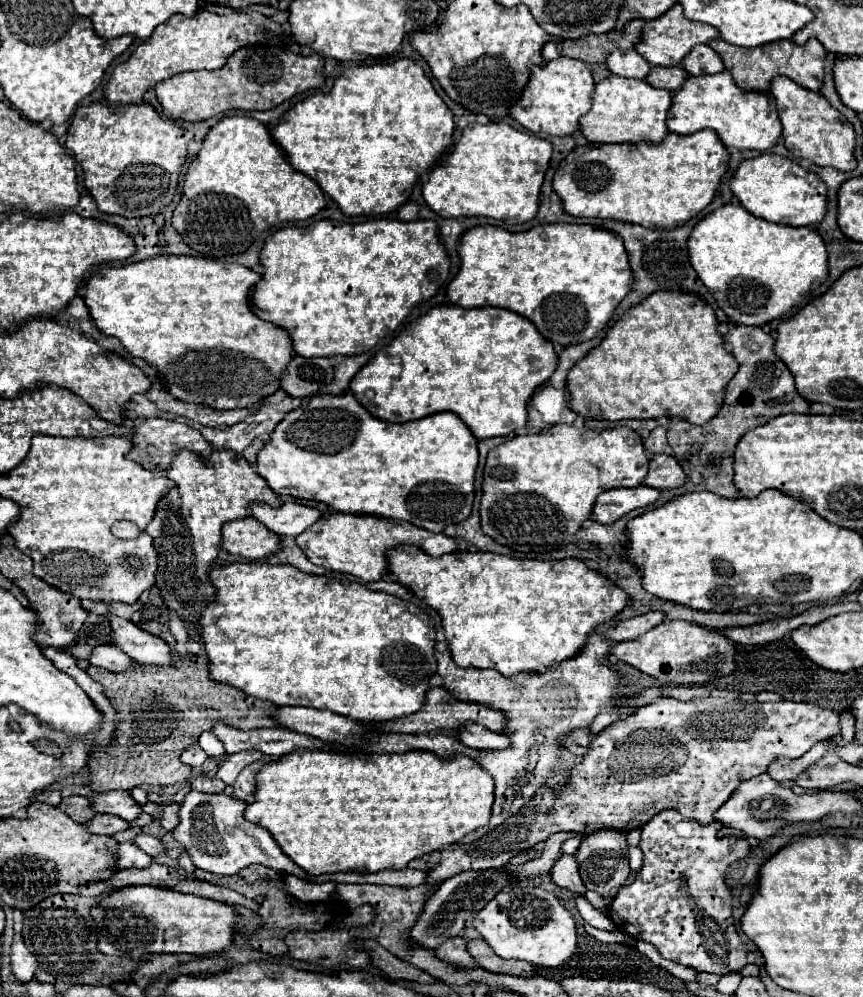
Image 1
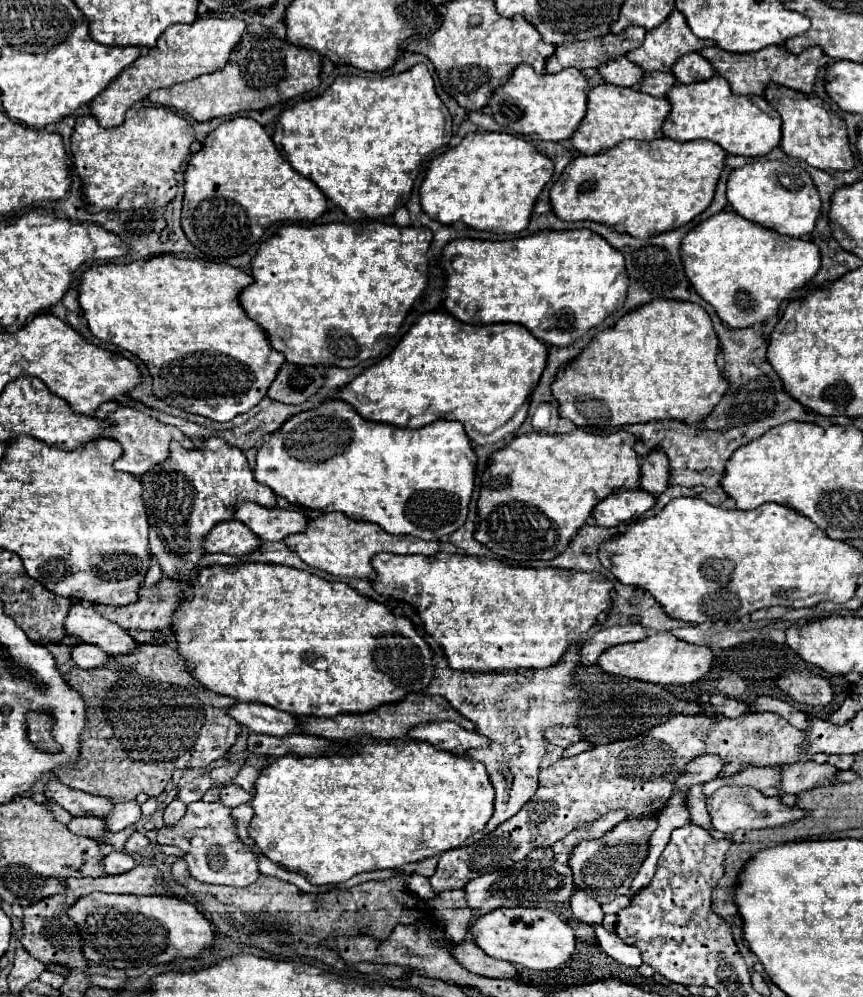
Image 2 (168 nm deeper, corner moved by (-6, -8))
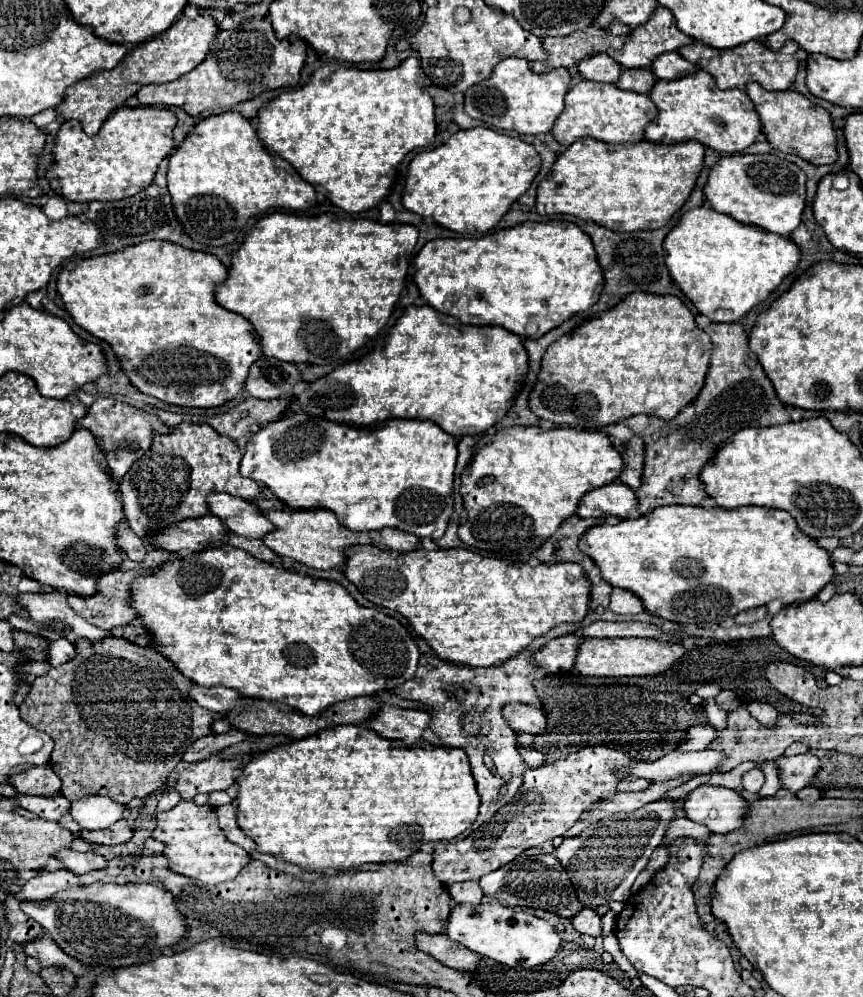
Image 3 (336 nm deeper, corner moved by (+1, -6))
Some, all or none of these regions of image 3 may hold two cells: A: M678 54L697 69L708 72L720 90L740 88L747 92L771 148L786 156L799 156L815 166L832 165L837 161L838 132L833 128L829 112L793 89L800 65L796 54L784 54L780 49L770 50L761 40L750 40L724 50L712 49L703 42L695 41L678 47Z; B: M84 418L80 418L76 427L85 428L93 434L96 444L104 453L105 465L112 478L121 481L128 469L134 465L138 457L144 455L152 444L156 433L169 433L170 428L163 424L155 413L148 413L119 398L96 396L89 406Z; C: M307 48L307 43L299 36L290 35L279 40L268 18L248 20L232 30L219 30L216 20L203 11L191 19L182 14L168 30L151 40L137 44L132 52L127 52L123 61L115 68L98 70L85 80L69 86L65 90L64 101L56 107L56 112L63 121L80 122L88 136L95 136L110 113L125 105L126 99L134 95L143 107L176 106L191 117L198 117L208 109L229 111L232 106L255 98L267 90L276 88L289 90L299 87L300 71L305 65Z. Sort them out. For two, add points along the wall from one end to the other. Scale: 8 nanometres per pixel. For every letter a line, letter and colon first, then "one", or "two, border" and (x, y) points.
A: two, border (745, 89), (745, 86), (750, 81), (755, 81), (761, 87), (768, 90), (792, 89)
B: one
C: two, border (219, 31), (211, 39), (207, 53), (192, 69), (166, 83), (146, 84), (135, 95)

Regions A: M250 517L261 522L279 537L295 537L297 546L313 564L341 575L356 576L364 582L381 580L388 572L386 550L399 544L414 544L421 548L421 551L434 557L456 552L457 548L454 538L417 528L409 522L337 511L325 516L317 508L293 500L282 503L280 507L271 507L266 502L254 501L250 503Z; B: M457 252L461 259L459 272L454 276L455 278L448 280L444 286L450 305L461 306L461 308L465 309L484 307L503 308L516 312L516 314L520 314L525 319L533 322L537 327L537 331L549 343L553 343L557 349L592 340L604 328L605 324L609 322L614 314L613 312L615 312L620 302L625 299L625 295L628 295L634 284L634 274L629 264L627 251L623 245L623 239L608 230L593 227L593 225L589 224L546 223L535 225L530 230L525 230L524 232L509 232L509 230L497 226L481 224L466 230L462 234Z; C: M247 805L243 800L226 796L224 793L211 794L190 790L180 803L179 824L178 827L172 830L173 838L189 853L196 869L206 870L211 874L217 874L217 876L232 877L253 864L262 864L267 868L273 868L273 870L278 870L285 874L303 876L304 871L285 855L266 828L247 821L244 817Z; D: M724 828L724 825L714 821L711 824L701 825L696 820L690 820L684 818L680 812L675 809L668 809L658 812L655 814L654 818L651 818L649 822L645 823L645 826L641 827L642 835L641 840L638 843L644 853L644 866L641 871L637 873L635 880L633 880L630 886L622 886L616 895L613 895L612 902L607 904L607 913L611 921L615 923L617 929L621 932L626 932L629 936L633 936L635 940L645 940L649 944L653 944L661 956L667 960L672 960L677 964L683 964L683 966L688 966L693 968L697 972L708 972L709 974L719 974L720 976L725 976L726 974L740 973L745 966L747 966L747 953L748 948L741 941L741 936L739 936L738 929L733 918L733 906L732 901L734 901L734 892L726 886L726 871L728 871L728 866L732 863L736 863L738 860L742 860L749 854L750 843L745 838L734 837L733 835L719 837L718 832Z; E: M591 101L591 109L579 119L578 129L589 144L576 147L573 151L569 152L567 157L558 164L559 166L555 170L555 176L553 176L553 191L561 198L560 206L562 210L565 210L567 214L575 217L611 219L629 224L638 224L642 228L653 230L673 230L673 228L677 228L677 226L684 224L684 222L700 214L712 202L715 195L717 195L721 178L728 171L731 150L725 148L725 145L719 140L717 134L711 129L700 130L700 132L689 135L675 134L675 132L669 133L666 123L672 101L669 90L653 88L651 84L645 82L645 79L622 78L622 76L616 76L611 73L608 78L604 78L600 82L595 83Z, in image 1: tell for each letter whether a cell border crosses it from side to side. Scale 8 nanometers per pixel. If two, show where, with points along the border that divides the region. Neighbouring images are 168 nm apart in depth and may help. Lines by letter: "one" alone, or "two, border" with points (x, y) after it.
A: two, border (322, 514), (308, 526), (295, 537)
B: one
C: one
D: one
E: two, border (668, 133), (663, 139), (656, 142), (640, 140), (620, 143), (589, 143)

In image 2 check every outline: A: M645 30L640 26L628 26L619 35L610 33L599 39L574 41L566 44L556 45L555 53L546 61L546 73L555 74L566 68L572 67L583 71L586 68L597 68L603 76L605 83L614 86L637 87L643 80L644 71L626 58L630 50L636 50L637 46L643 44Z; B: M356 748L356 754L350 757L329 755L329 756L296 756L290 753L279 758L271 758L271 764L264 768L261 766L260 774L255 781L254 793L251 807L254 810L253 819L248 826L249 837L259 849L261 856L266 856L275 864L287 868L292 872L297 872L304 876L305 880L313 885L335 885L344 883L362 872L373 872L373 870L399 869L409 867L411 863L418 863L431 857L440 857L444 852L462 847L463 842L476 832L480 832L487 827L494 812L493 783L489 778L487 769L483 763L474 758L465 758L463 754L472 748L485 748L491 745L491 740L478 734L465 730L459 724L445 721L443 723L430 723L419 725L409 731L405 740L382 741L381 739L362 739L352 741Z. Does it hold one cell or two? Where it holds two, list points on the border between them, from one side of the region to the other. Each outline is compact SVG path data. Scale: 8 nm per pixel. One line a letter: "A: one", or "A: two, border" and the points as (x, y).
A: two, border (625, 55), (618, 54), (597, 68)
B: two, border (408, 738), (427, 741), (438, 749), (445, 749), (462, 755)

